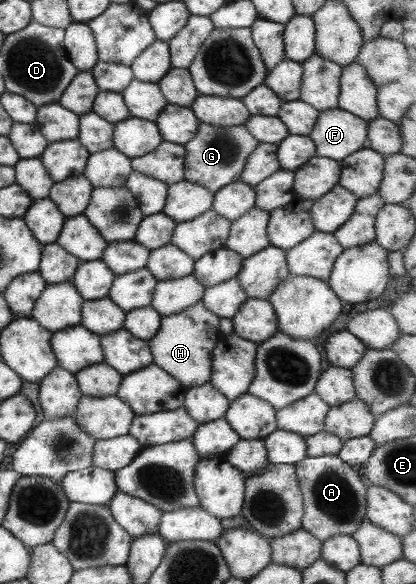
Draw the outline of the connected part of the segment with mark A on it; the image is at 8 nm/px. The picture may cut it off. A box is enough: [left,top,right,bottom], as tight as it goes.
[295,455,365,543]

